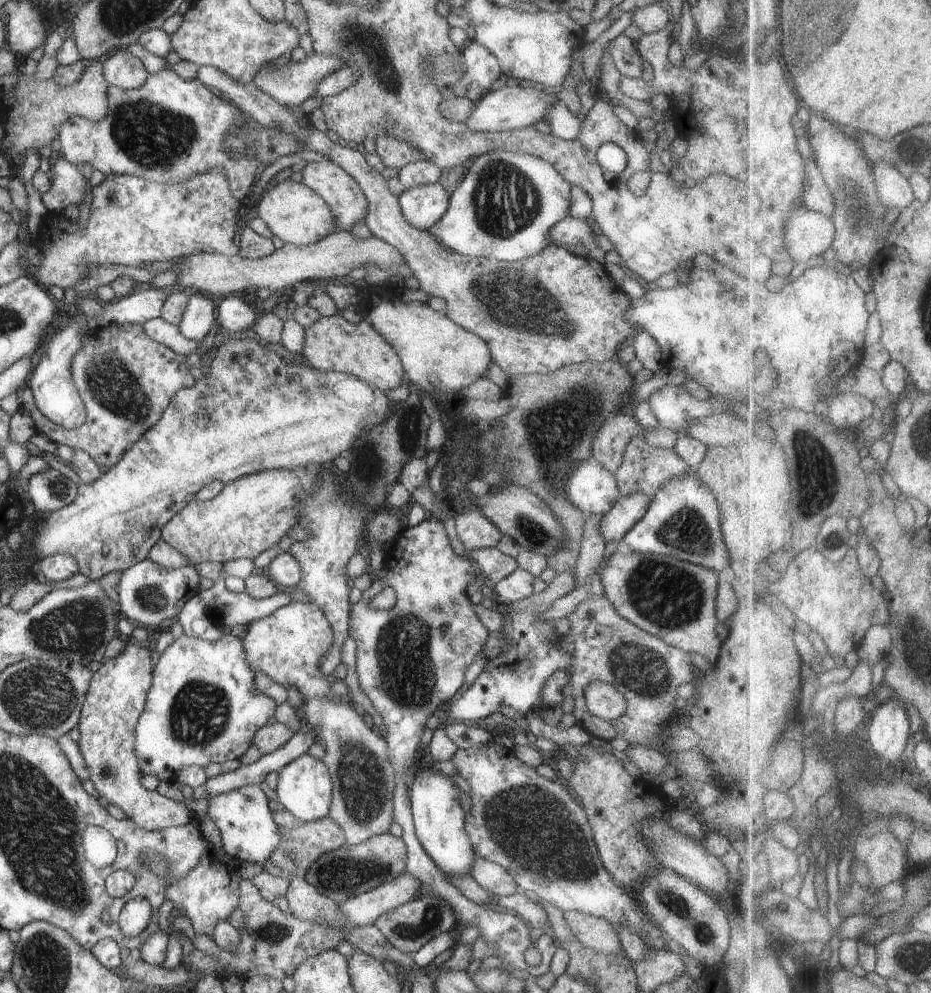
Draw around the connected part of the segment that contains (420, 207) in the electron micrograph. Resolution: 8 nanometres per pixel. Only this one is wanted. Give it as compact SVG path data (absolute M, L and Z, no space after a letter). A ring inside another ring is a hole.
M424 184L406 189L399 197L399 204L404 214L414 228L428 231L448 210L450 196L437 184Z

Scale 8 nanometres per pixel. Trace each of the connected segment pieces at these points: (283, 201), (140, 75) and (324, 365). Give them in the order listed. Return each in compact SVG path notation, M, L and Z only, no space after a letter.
M290 178L278 181L266 189L257 206L258 217L268 226L274 236L278 236L283 243L294 246L316 244L324 236L336 232L336 220L330 212L326 202L308 186L294 182Z
M113 49L101 63L108 85L123 90L139 88L148 78L149 73L143 63L125 49Z
M339 313L321 317L308 328L304 328L304 348L301 359L321 372L342 372L368 382L380 391L394 390L406 380L400 356L396 355L390 342L362 317L358 324L345 320Z

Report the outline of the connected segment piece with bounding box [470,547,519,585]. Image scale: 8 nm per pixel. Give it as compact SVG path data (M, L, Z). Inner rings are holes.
M496 547L472 550L470 557L476 562L482 576L495 585L519 568L515 558L503 554Z

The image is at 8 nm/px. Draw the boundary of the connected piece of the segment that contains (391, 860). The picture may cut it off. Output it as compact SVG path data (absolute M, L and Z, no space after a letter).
M390 833L372 836L356 846L345 845L318 856L305 874L305 880L327 898L341 904L343 900L359 896L386 882L392 882L406 869L406 846L401 838Z

